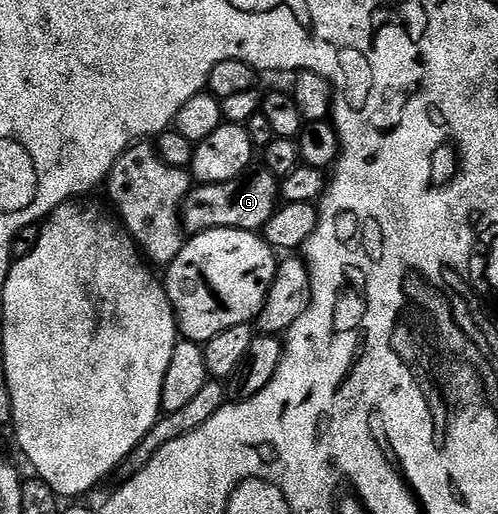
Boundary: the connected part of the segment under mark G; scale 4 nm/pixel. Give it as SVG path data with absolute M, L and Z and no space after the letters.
M252 168L225 184L196 185L183 203L181 221L184 235L200 234L217 228L262 231L281 205L279 183L280 179L274 178L266 168Z

